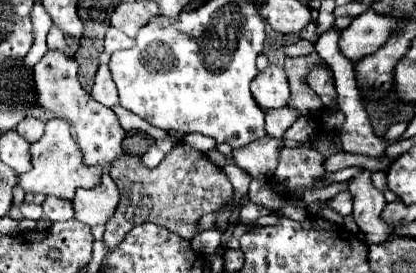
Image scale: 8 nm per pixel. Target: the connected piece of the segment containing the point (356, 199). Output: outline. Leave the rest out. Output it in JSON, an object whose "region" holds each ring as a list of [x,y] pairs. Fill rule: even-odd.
{"region":[[[361,171],[349,183],[349,193],[353,195],[353,217],[365,235],[365,241],[369,245],[385,243],[395,233],[395,225],[381,219],[387,201],[383,193],[371,185],[371,173]]]}

